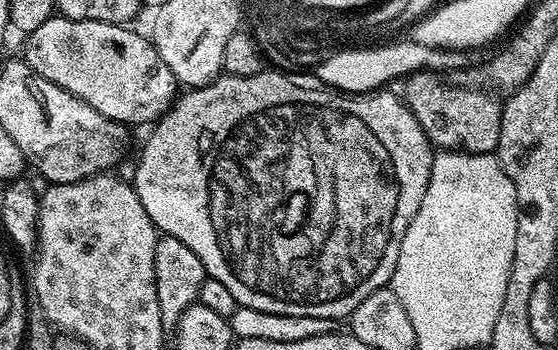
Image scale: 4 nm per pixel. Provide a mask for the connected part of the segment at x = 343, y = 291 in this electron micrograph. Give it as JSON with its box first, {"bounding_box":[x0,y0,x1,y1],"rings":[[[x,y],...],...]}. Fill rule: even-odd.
{"bounding_box":[133,70,431,321],"rings":[[[270,70],[256,76],[223,74],[201,88],[184,91],[184,96],[182,93],[171,105],[171,109],[150,129],[151,137],[139,156],[139,169],[135,172],[133,183],[136,194],[141,198],[141,206],[145,206],[145,214],[149,214],[160,233],[176,236],[178,240],[185,242],[185,246],[189,246],[189,250],[193,250],[193,254],[197,254],[197,258],[201,258],[208,277],[221,282],[225,290],[233,293],[236,305],[265,314],[342,321],[342,316],[343,319],[350,317],[353,309],[365,302],[369,294],[390,285],[391,275],[397,266],[397,254],[401,254],[405,230],[409,230],[409,222],[413,222],[425,198],[425,190],[431,177],[431,141],[402,99],[396,93],[394,96],[387,91],[391,90],[348,94],[324,84],[315,74],[286,76],[283,72]],[[195,203],[199,203],[200,208],[195,208]]]}

